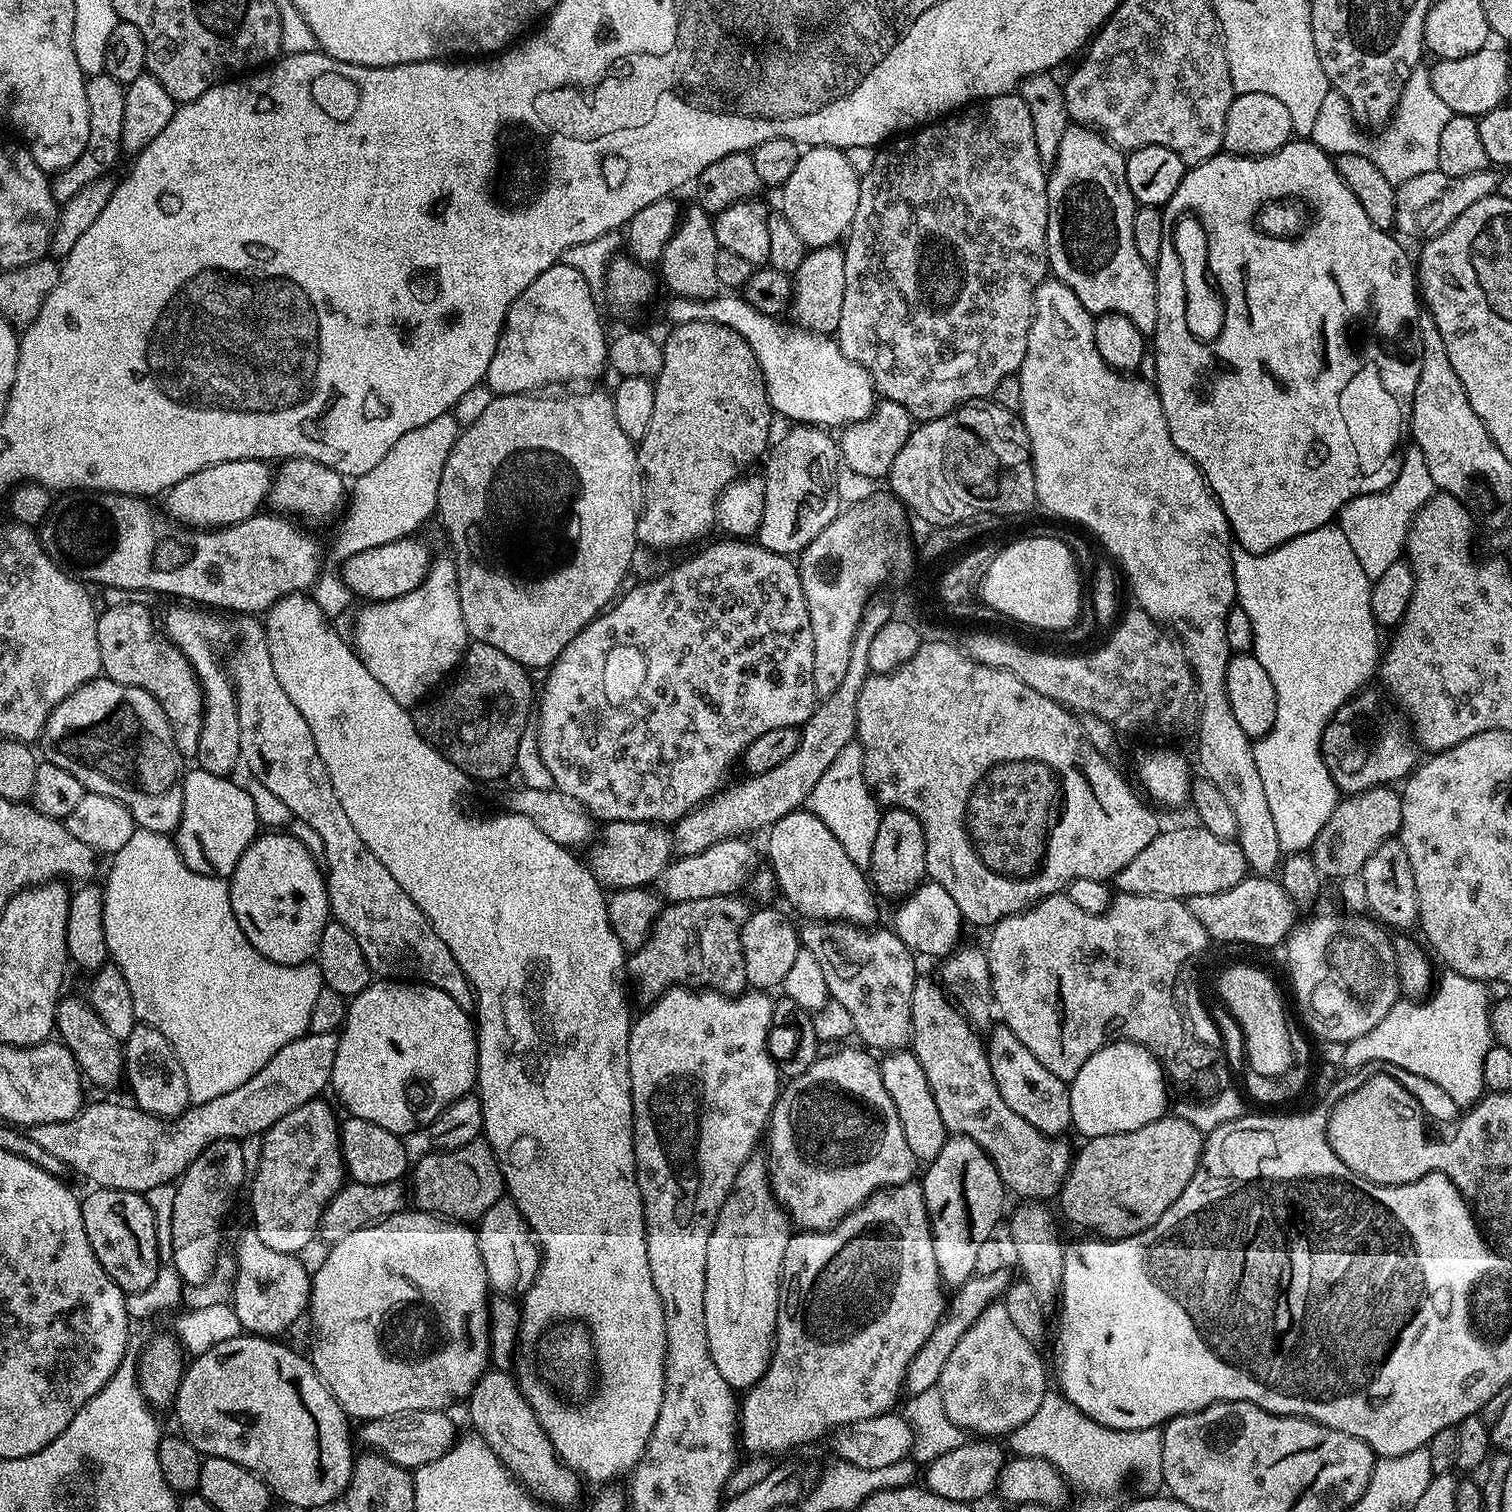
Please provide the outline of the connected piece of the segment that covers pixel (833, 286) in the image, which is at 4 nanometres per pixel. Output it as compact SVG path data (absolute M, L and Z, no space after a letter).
M843 247L813 248L805 251L802 266L798 266L798 270L791 273L791 278L791 319L808 332L835 333L838 318L842 318L842 294L846 290L846 258Z

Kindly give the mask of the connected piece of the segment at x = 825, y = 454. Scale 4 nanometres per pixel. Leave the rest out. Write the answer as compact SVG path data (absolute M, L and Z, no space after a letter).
M801 424L799 426L789 427L789 432L781 438L780 441L775 441L774 447L767 453L766 461L768 465L762 469L764 478L764 513L762 514L762 522L760 528L756 531L755 539L766 550L770 550L774 554L782 554L789 558L795 557L803 552L804 547L810 542L814 542L814 538L818 538L818 534L822 534L822 530L826 530L826 526L830 526L830 522L836 517L837 512L841 511L842 503L840 504L840 496L836 493L836 464L838 468L838 440L831 431L815 427L810 424Z

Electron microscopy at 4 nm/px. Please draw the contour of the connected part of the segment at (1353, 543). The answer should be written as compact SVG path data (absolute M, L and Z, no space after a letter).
M1415 444L1409 448L1403 453L1398 478L1390 487L1384 491L1356 496L1346 504L1338 517L1338 527L1349 539L1350 546L1370 581L1382 578L1383 572L1401 559L1412 520L1437 491L1422 450Z

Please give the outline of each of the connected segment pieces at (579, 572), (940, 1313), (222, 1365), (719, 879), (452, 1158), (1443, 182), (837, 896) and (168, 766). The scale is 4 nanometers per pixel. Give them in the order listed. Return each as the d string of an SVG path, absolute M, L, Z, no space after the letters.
M584 392L581 396L540 396L544 394L525 394L523 396L498 396L493 395L490 406L486 406L486 411L478 417L478 422L467 425L459 433L457 440L453 444L453 448L446 458L446 464L442 469L441 482L438 483L438 494L435 515L439 518L442 527L448 531L448 540L452 543L451 551L454 553L456 562L456 577L458 578L458 602L462 606L462 622L466 622L466 630L472 640L478 642L486 642L486 646L498 646L498 650L502 650L502 654L514 658L514 662L518 662L523 668L535 670L547 670L556 663L556 659L562 654L562 650L566 650L566 646L570 646L570 642L577 634L586 627L590 621L596 619L601 612L605 611L617 599L618 593L621 591L620 583L624 580L624 575L628 572L628 567L632 564L632 555L638 549L638 541L636 538L636 517L640 515L640 505L644 499L644 482L640 471L640 458L638 455L637 445L622 430L622 426L618 426L618 418L614 418L614 402L611 395L605 392Z
M909 1182L909 1183L906 1183L906 1184L898 1184L898 1185L896 1185L896 1187L894 1187L894 1188L885 1188L885 1189L883 1189L883 1190L881 1190L881 1191L878 1191L878 1192L876 1192L876 1193L875 1193L875 1194L873 1194L873 1195L872 1195L872 1196L869 1196L869 1197L868 1197L868 1201L866 1201L866 1202L865 1202L865 1204L860 1204L860 1205L859 1205L859 1206L857 1206L857 1208L855 1208L855 1210L854 1210L854 1211L852 1211L852 1213L851 1213L851 1214L849 1214L849 1216L844 1216L844 1217L842 1217L842 1219L840 1219L840 1221L839 1221L839 1222L837 1222L837 1224L835 1224L835 1226L834 1226L834 1227L832 1227L832 1228L830 1228L830 1229L827 1229L827 1230L800 1230L800 1231L797 1231L797 1232L796 1232L796 1233L795 1233L795 1234L792 1234L792 1235L789 1235L789 1238L788 1238L788 1241L787 1241L787 1242L786 1242L786 1258L782 1258L782 1274L781 1274L781 1275L780 1275L780 1301L779 1301L779 1302L778 1302L778 1314L777 1314L777 1315L776 1315L776 1343L775 1343L775 1344L773 1344L773 1345L772 1345L772 1360L771 1360L771 1361L770 1361L770 1362L769 1362L769 1363L768 1363L768 1369L767 1369L767 1370L766 1370L766 1374L765 1374L765 1375L764 1375L764 1377L763 1377L763 1378L761 1378L761 1380L760 1380L760 1381L758 1381L758 1382L757 1382L757 1383L756 1383L756 1385L755 1385L755 1386L753 1386L753 1387L752 1387L752 1388L750 1388L750 1389L747 1389L747 1391L745 1391L745 1392L744 1392L744 1393L743 1393L743 1396L742 1396L742 1399L741 1399L741 1400L740 1400L740 1401L739 1401L739 1405L740 1405L740 1426L739 1426L739 1429L738 1429L738 1436L739 1436L739 1439L740 1439L740 1440L741 1440L741 1441L742 1441L742 1448L743 1448L743 1451L744 1451L744 1448L745 1448L745 1450L746 1450L746 1451L748 1451L748 1454L751 1454L751 1455L752 1455L752 1456L753 1456L753 1457L761 1457L761 1458L771 1458L771 1457L770 1457L770 1456L772 1456L772 1455L774 1455L774 1454L775 1454L775 1452L788 1452L788 1451L790 1451L790 1450L791 1450L791 1448L800 1448L800 1447L802 1447L802 1446L803 1446L803 1444L808 1444L808 1443L810 1443L810 1442L811 1442L811 1440L816 1440L816 1439L818 1439L818 1438L819 1438L819 1436L824 1436L824 1435L826 1435L826 1434L827 1434L827 1432L828 1432L828 1431L829 1431L829 1432L828 1432L828 1435L829 1435L829 1433L831 1433L831 1432L832 1432L832 1431L833 1431L833 1430L835 1430L835 1429L837 1429L837 1428L842 1428L842 1427L844 1427L844 1425L845 1425L845 1424L853 1424L853 1423L854 1423L854 1422L862 1422L862 1421L863 1421L863 1420L865 1420L865 1419L866 1419L866 1418L874 1418L874 1417L875 1417L875 1416L883 1416L883 1415L885 1415L885 1414L888 1414L888 1413L891 1413L891 1412L892 1412L892 1411L893 1411L893 1409L895 1409L895 1408L892 1408L892 1407L894 1407L894 1406L895 1406L895 1404L896 1404L896 1399L898 1399L898 1398L899 1398L899 1396L900 1396L900 1392L901 1392L901 1396L902 1396L902 1389L903 1389L903 1388L904 1388L904 1379L905 1379L905 1378L906 1378L906 1370L907 1370L907 1369L908 1369L908 1367L909 1367L909 1366L910 1366L910 1362L911 1362L911 1361L912 1361L912 1359L913 1359L913 1358L914 1358L914 1354L918 1354L918 1350L922 1350L922 1342L926 1342L926 1338L930 1338L930 1334L934 1334L934 1328L935 1328L935 1327L936 1327L936 1326L938 1326L938 1322L939 1322L939 1321L940 1321L940 1319L941 1319L941 1318L942 1318L942 1317L943 1317L943 1316L944 1316L944 1313L945 1313L945 1311L946 1311L946 1292L945 1292L945 1296L944 1296L944 1291L946 1291L946 1285L945 1285L945 1283L944 1283L944 1281L943 1281L943 1280L941 1280L941 1278L940 1278L940 1271L939 1271L939 1270L938 1270L938 1258L934 1258L934 1242L933 1242L933 1241L932 1241L932 1223L931 1223L931 1222L930 1222L930 1221L929 1221L929 1220L928 1220L928 1211L927 1211L927 1210L926 1210L926 1202L925 1202L925 1201L924 1201L924 1190L923 1190L923 1187L921 1187L921 1185L920 1185L920 1184L919 1184L919 1183L916 1183L916 1182Z
M241 1334L234 1338L226 1338L226 1342L212 1344L210 1350L199 1353L196 1360L187 1365L184 1370L184 1377L178 1386L174 1397L174 1409L176 1408L176 1420L180 1423L179 1435L190 1442L200 1451L201 1457L226 1458L230 1462L238 1462L246 1470L250 1470L254 1475L260 1477L268 1487L269 1492L277 1501L285 1500L288 1504L293 1504L296 1508L324 1508L327 1504L332 1504L343 1497L348 1488L348 1483L352 1477L352 1466L354 1463L354 1451L352 1452L352 1440L354 1444L354 1432L348 1429L350 1418L342 1410L342 1406L334 1398L334 1394L322 1382L322 1378L314 1370L311 1359L307 1355L299 1356L292 1348L287 1348L276 1338L258 1336L255 1334Z
M732 837L719 840L699 854L677 857L669 861L668 867L656 883L657 893L667 903L698 901L700 898L733 895L749 883L757 869L756 852L746 842L747 839Z
M483 1138L475 1140L458 1150L450 1150L449 1152L432 1150L429 1153L429 1156L422 1157L417 1164L415 1161L410 1172L410 1180L412 1176L410 1200L411 1203L412 1200L416 1203L413 1205L419 1211L439 1214L453 1222L476 1222L479 1221L483 1212L490 1210L490 1206L494 1206L494 1202L498 1202L505 1195L504 1179L487 1140Z
M1437 170L1410 178L1396 190L1395 231L1405 232L1408 236L1420 236L1419 238L1437 236L1442 230L1446 230L1446 226L1450 226L1450 222L1454 222L1454 218L1458 218L1458 214L1462 214L1462 210L1467 210L1469 206L1474 206L1474 202L1497 191L1498 176L1492 172L1495 171L1485 170L1478 174L1447 176Z
M797 810L786 814L767 829L768 836L768 860L770 871L774 877L775 887L804 915L808 920L830 920L833 922L843 922L845 924L855 924L857 926L872 926L876 920L876 900L877 893L874 891L865 869L859 868L854 860L842 850L842 842L826 830L826 822L822 822L818 817L807 810Z
M107 678L92 680L54 706L46 718L38 744L44 747L43 759L74 774L74 778L82 782L85 792L109 796L126 805L137 828L172 834L180 825L182 773L186 760L174 742L172 727L162 706L158 706L158 702L146 690Z

